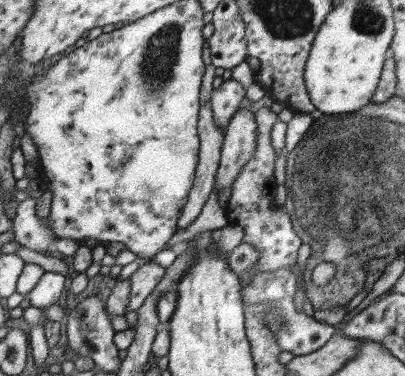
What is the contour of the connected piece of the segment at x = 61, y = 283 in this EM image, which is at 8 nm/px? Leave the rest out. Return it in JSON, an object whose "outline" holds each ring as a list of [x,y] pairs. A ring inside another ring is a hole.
{"outline":[[[45,271],[40,282],[34,286],[32,292],[24,295],[24,299],[29,300],[31,306],[46,310],[52,305],[59,305],[65,284],[66,278],[62,274]]]}

